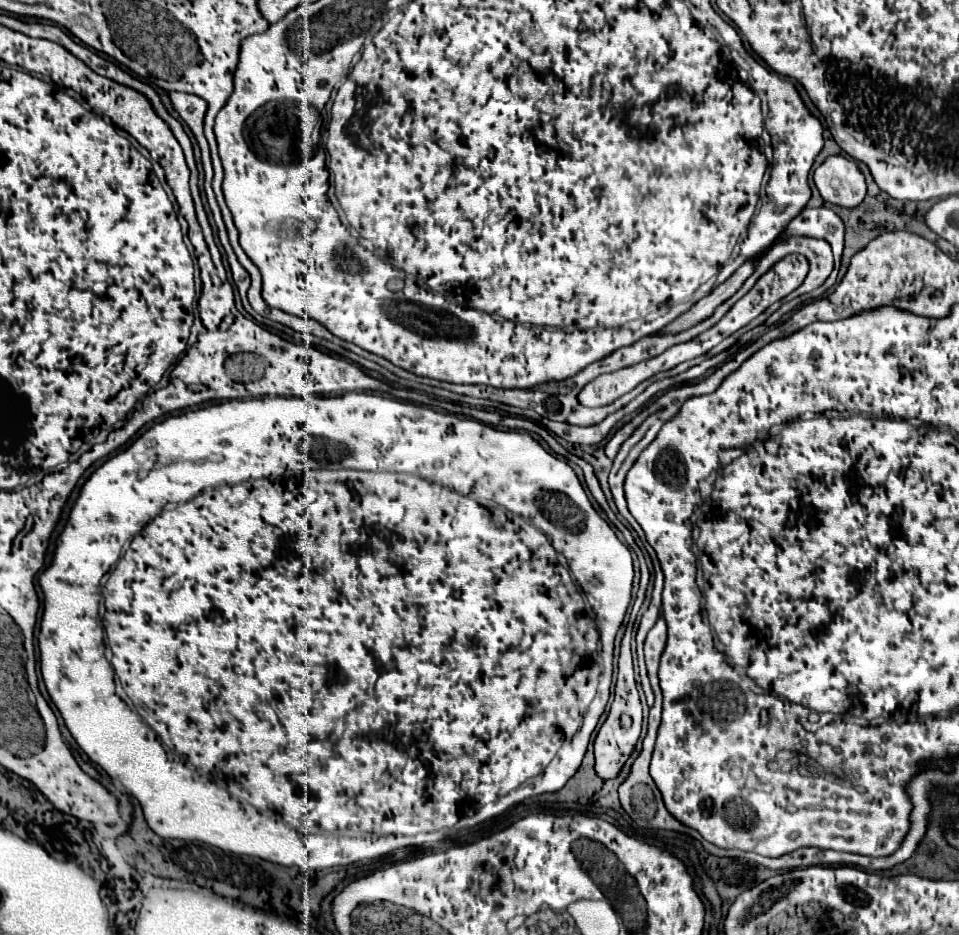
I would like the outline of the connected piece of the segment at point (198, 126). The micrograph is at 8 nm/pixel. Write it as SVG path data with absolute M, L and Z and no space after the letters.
M169 92L169 100L173 104L173 108L177 110L177 114L187 122L187 126L191 128L193 136L197 138L197 144L201 148L201 162L203 162L203 170L205 170L205 192L207 192L207 202L209 208L213 212L213 220L215 224L223 224L213 188L211 188L211 180L213 180L213 168L211 168L211 156L209 156L209 146L203 134L203 116L207 110L207 102L195 94L183 94L183 92Z

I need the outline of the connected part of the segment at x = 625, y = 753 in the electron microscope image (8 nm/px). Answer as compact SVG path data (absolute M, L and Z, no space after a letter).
M629 632L621 640L621 654L619 654L619 674L615 684L615 700L611 704L611 710L607 714L607 720L599 728L599 734L595 738L595 772L603 780L617 778L623 764L631 756L631 752L637 746L641 734L641 702L635 686L633 676L633 662L631 662L631 648L629 648Z

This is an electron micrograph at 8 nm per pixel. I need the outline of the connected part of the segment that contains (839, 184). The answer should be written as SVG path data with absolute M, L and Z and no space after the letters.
M829 156L813 174L815 186L825 202L853 208L865 198L865 178L853 160Z

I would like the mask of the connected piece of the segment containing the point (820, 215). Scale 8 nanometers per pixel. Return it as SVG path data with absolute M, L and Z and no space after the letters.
M805 208L795 220L787 224L783 234L775 242L783 240L785 236L823 238L831 244L835 260L837 260L835 264L839 264L841 254L843 254L843 232L845 232L845 226L835 212L827 208Z

